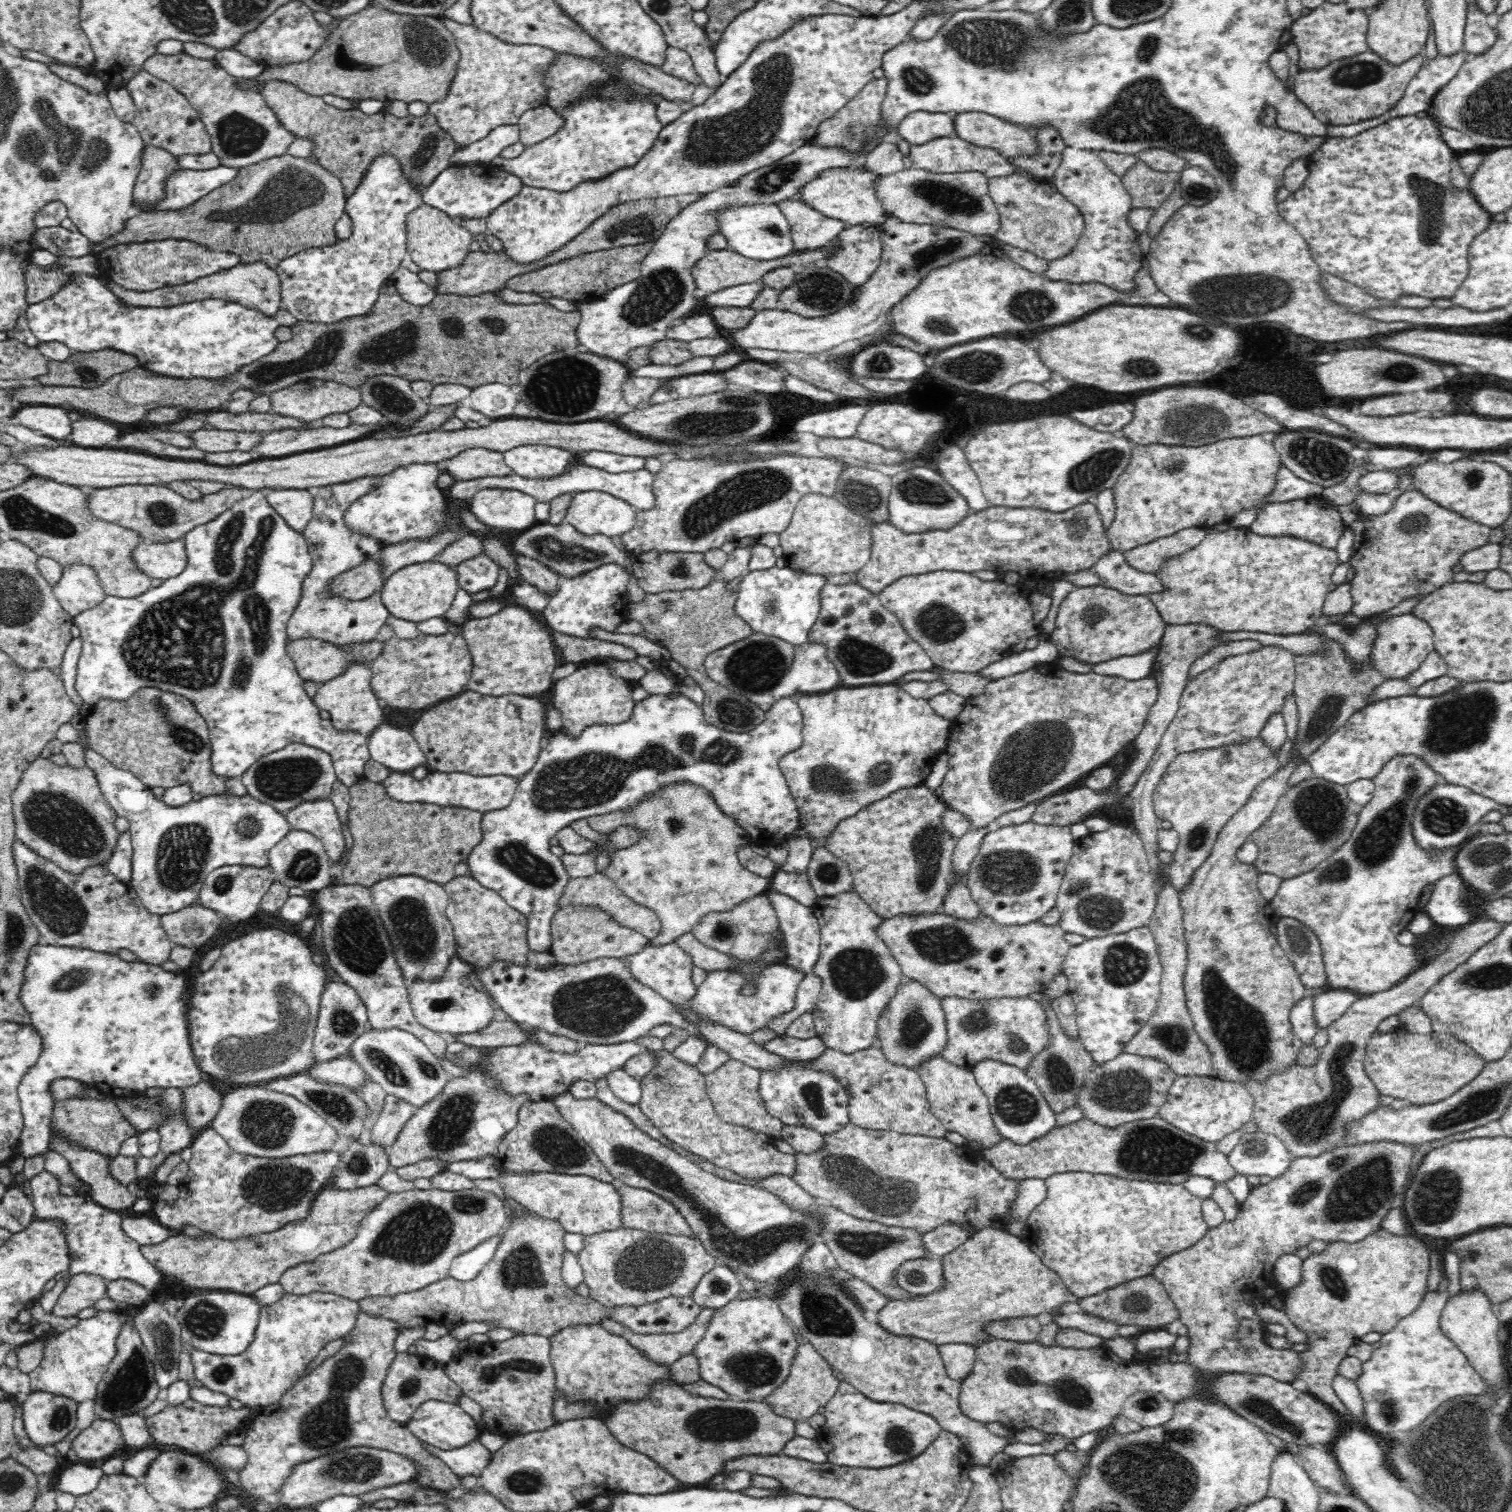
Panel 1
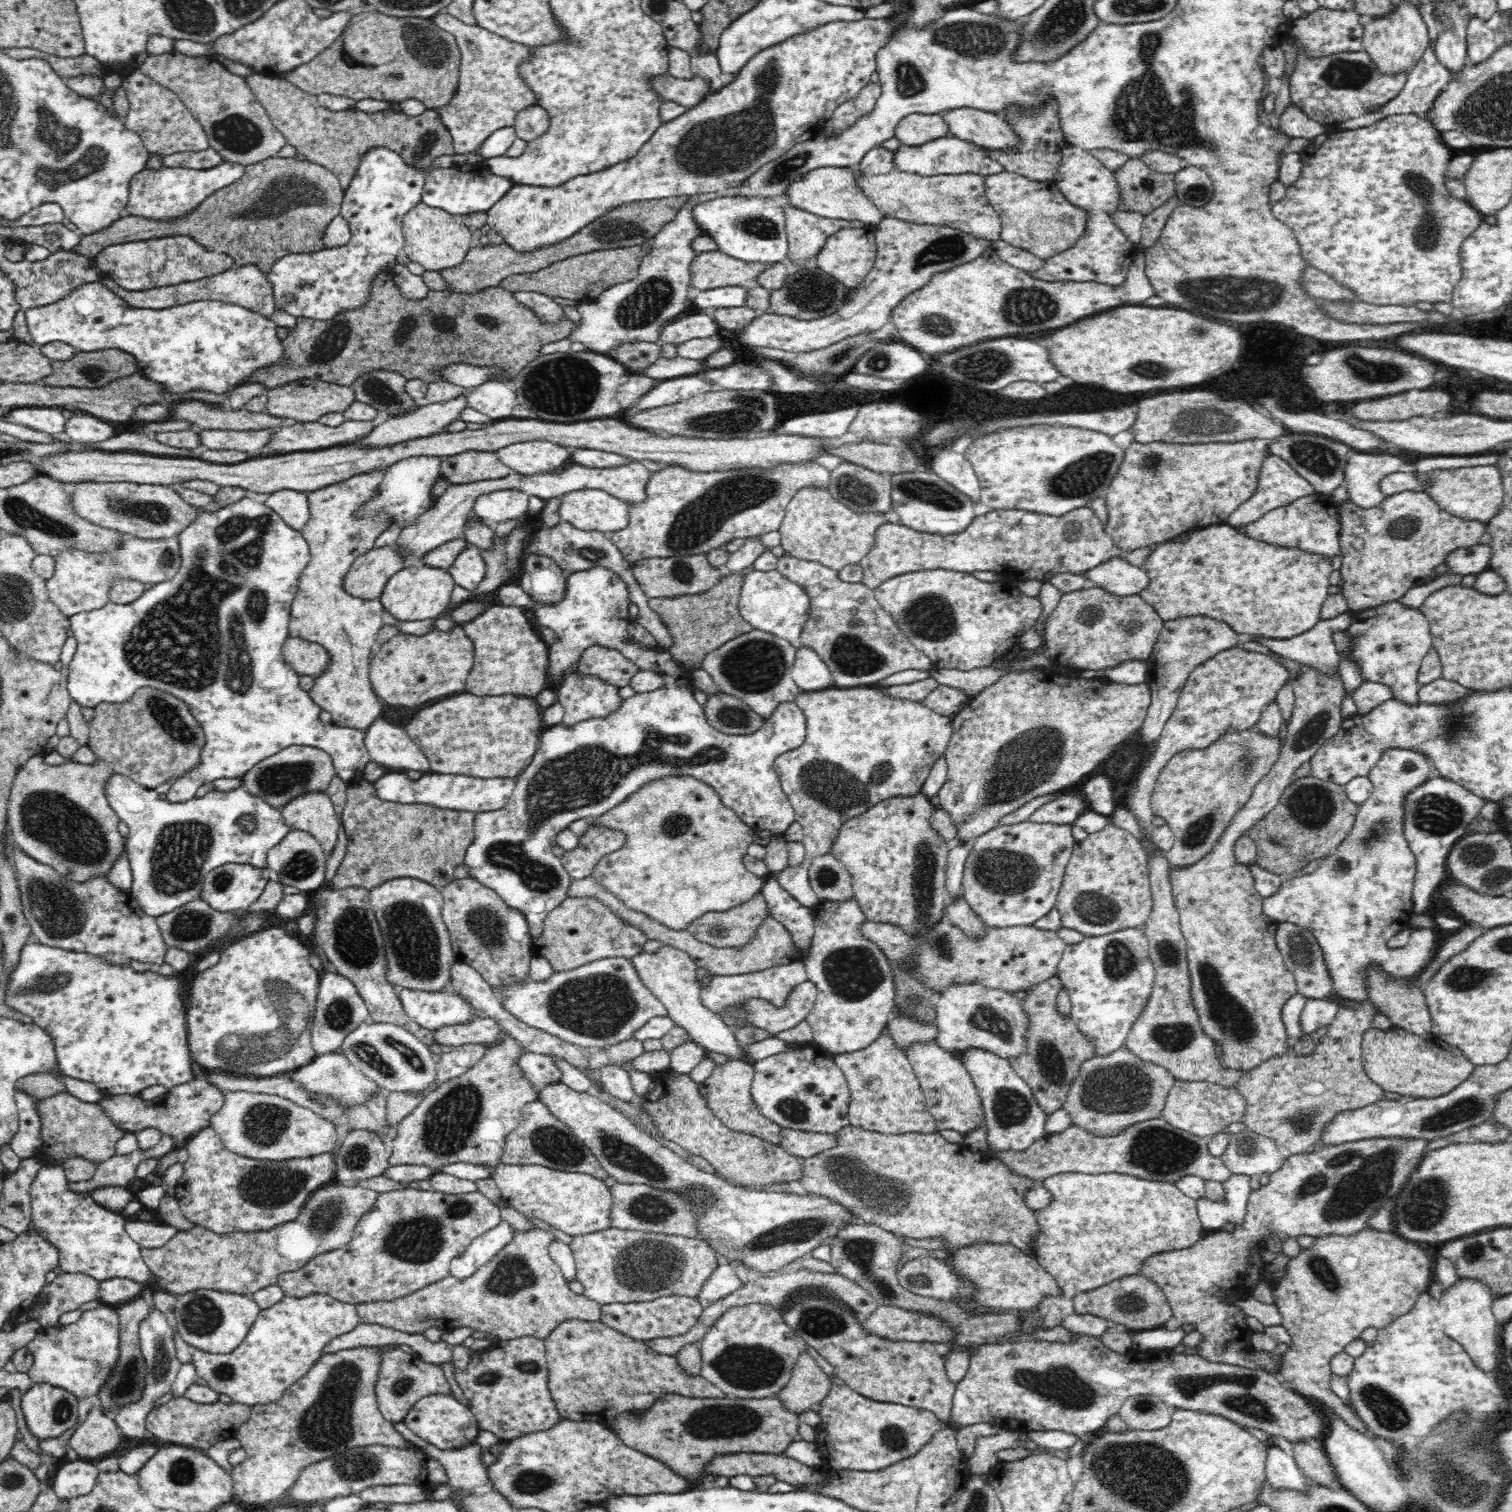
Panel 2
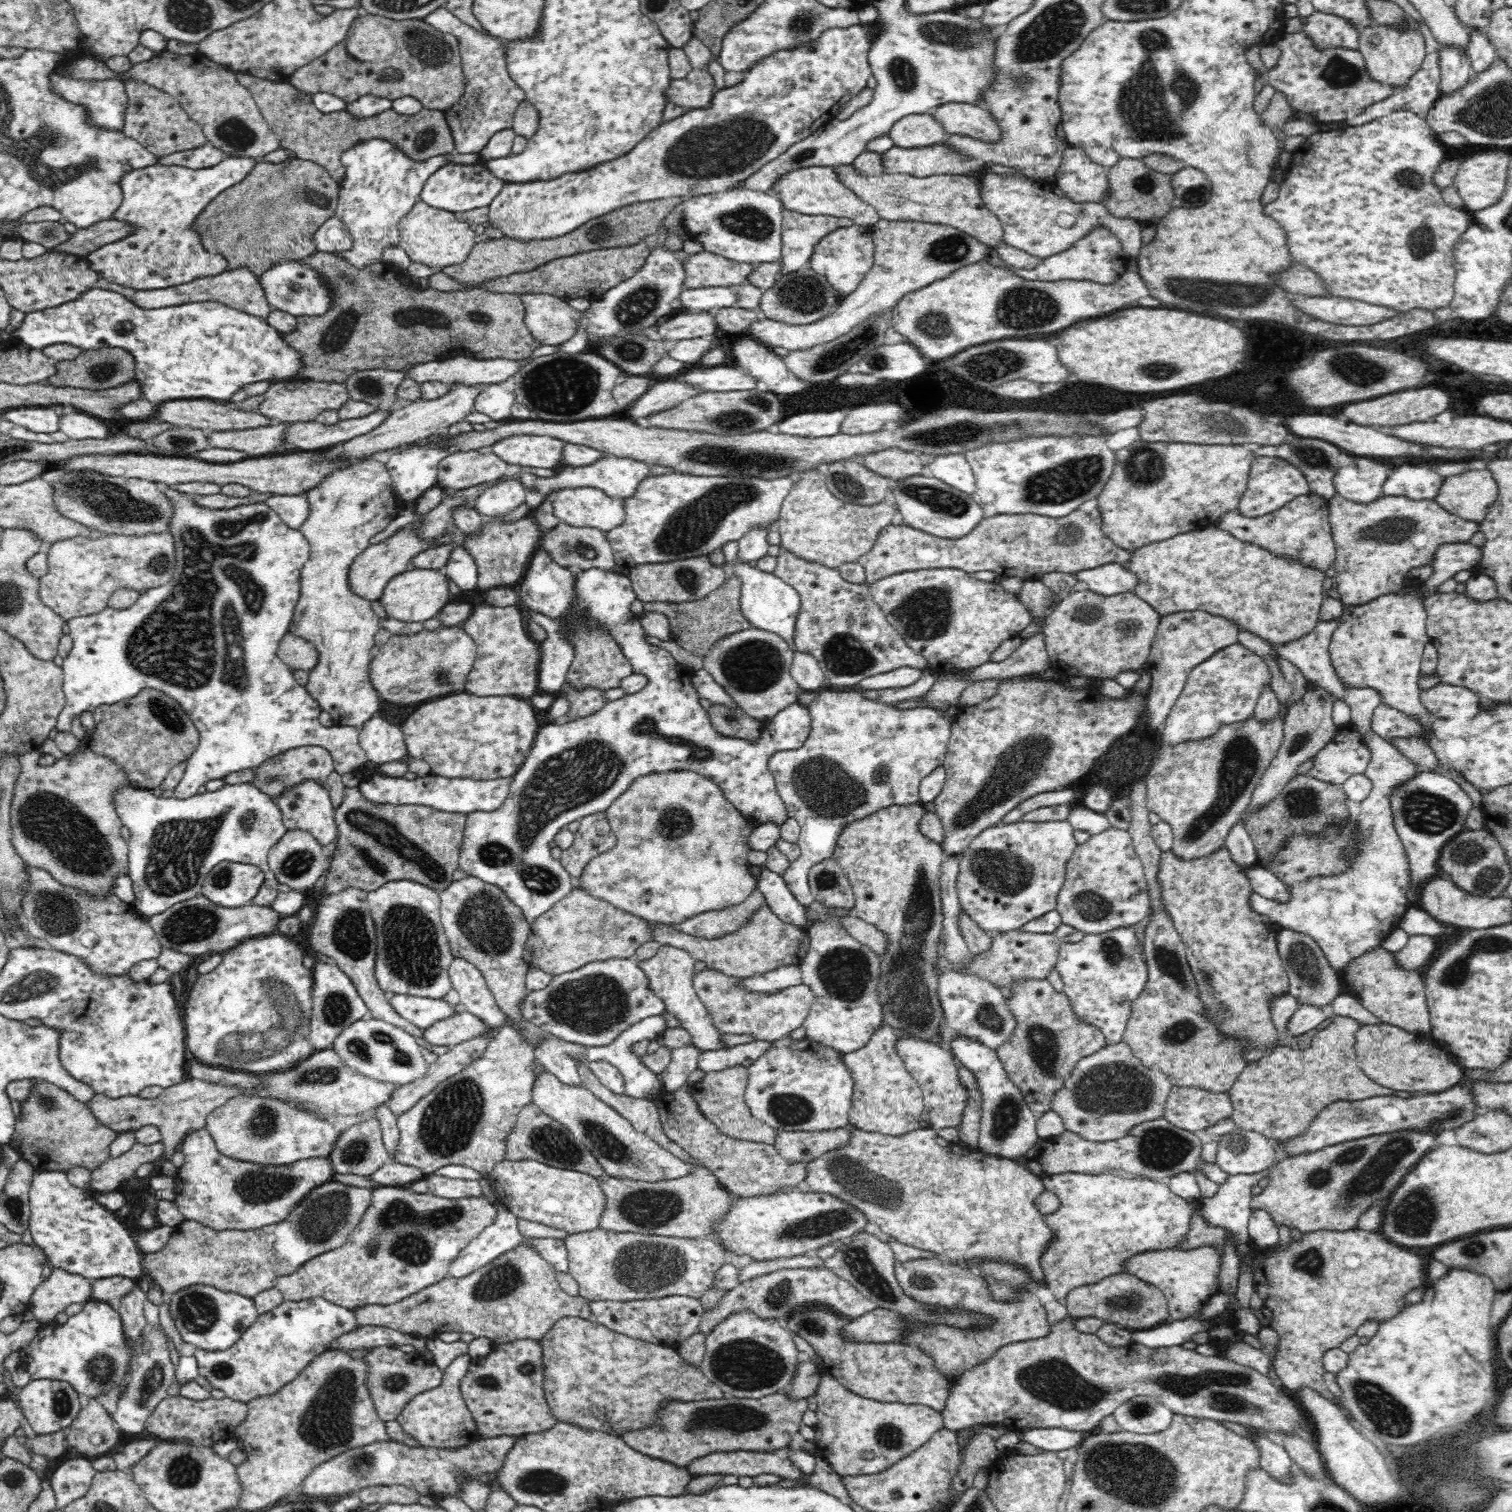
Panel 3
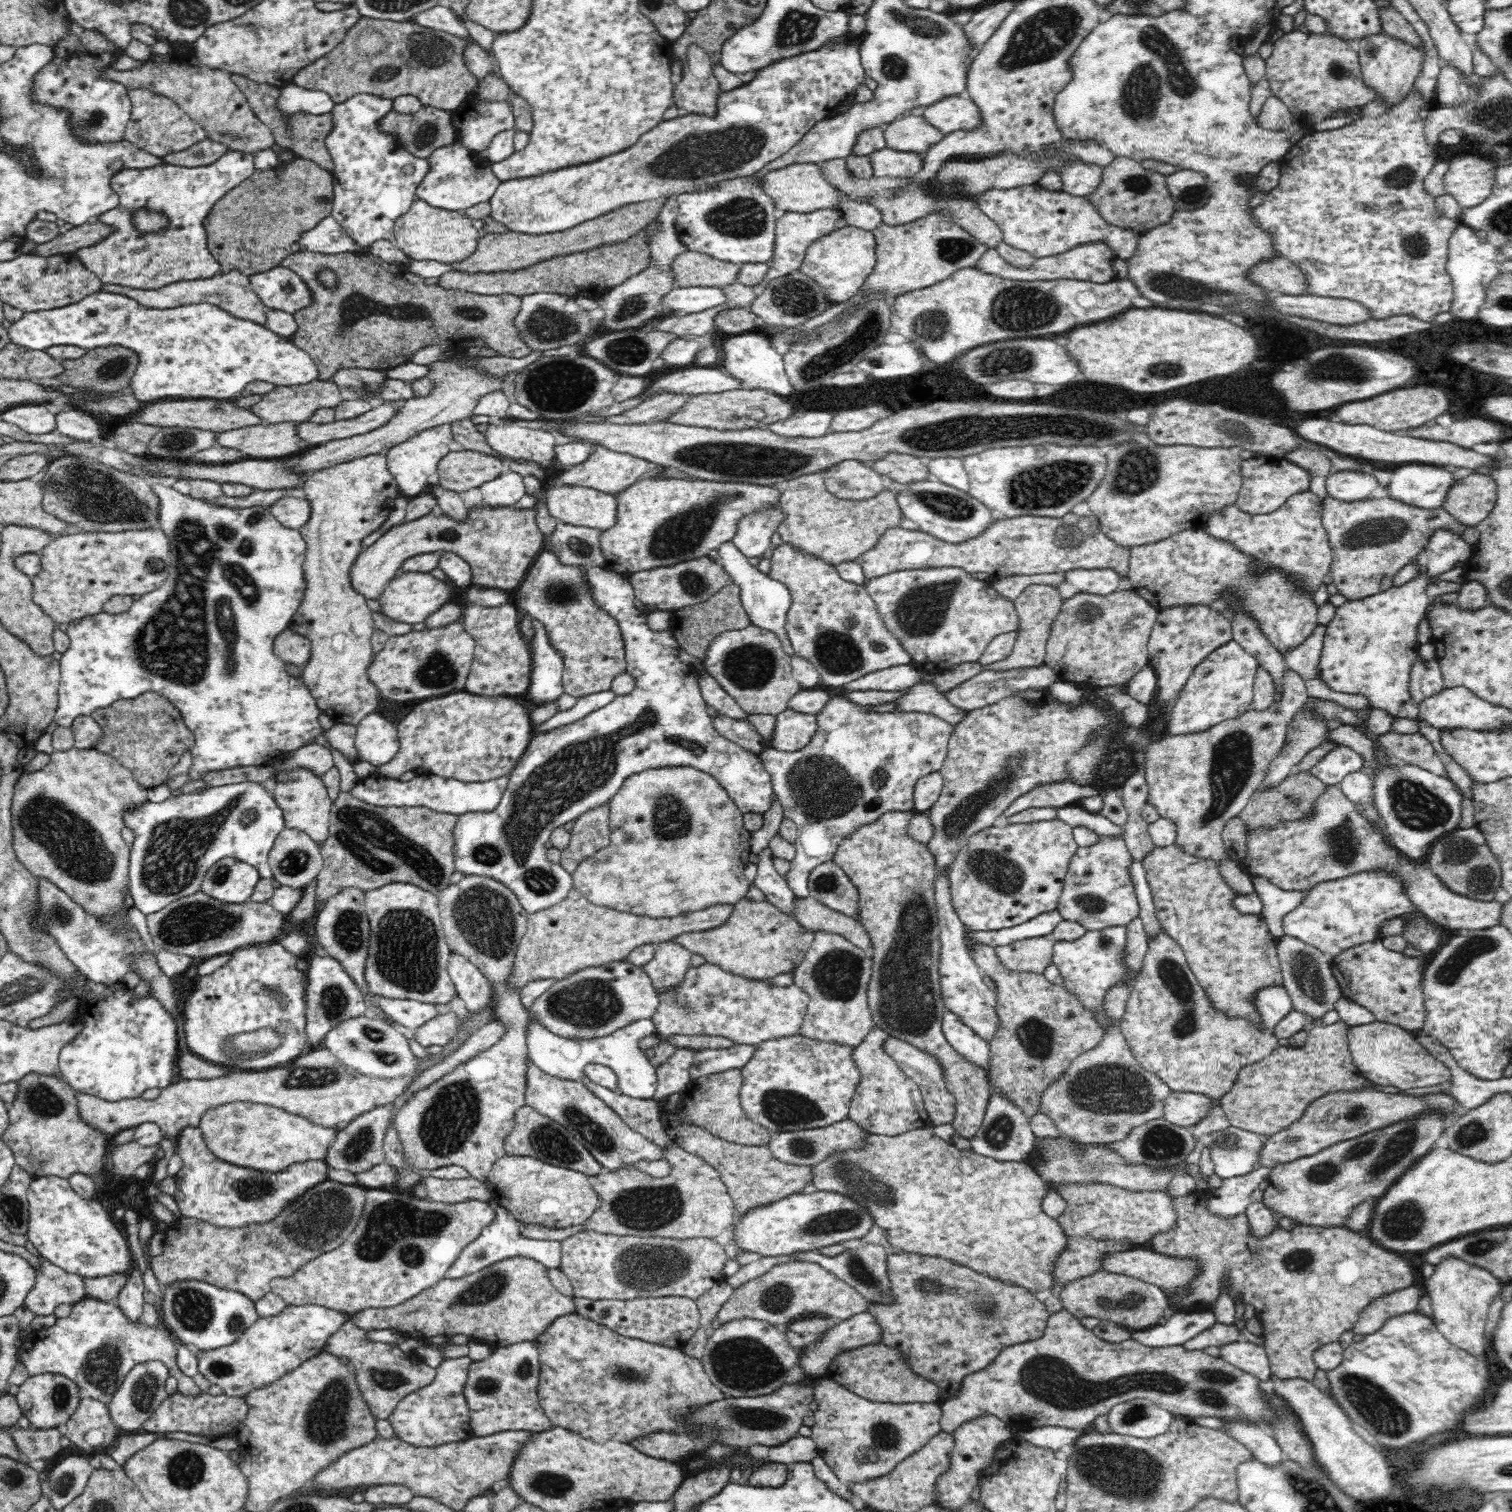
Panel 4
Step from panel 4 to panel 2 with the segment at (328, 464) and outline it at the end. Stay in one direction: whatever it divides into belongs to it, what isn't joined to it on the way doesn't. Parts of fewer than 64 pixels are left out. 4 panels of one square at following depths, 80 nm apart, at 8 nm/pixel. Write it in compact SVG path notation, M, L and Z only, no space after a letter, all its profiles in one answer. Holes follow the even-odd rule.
M458 395L452 400L437 403L420 403L415 411L398 415L397 417L387 417L381 425L378 425L374 430L371 430L366 436L361 439L356 439L353 444L364 444L364 447L384 447L393 446L396 442L406 442L412 438L427 437L430 434L438 434L445 432L444 428L458 420L461 410L467 406L466 396Z

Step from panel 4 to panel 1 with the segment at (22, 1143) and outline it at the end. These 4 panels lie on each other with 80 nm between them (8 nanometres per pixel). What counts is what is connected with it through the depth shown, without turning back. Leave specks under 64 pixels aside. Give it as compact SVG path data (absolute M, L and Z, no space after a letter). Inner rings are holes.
M114 1097L66 1099L56 1102L51 1120L52 1129L61 1132L73 1144L79 1144L88 1150L99 1150L100 1154L112 1158L119 1155L120 1147L125 1140L139 1134L134 1125L125 1119Z

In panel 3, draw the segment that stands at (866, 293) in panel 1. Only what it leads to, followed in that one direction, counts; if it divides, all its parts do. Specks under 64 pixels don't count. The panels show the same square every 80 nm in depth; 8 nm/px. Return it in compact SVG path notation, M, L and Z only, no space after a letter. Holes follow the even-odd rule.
M880 219L872 226L871 235L875 245L872 268L860 281L858 288L842 298L835 311L816 322L800 325L760 315L743 335L768 348L786 349L789 352L817 347L844 336L857 324L876 315L889 316L890 310L904 295L914 293L935 280L946 278L961 266L982 260L991 250L988 245L957 228L928 222Z

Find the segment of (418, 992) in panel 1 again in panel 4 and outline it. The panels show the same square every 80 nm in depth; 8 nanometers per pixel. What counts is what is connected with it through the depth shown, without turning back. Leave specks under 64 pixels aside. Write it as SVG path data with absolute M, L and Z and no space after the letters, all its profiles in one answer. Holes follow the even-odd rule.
M378 995L376 1003L391 1020L414 1030L440 1015L436 1005L406 998L385 998Z

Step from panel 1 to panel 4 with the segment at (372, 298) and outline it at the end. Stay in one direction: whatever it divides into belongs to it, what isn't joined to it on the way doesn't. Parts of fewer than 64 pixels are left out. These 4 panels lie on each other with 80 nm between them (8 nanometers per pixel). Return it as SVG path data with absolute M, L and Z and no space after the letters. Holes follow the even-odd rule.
M362 93L354 96L351 100L347 102L337 103L336 108L332 112L334 128L333 131L326 137L325 143L332 155L335 169L333 170L333 180L334 180L334 196L333 196L333 209L331 215L345 228L345 231L353 238L358 247L358 255L372 255L370 253L370 248L378 241L381 240L393 240L395 232L395 222L398 217L401 217L403 214L406 214L408 210L411 209L411 204L416 199L416 189L418 185L424 180L426 174L430 170L431 164L429 159L418 158L401 146L401 144L396 140L396 137L393 137L391 134L382 133L378 129L378 122L380 118L383 118L384 115L388 115L393 110L393 100L386 98L379 98L379 96L373 94ZM287 266L252 275L251 285L268 309L294 314L315 301L313 291Z

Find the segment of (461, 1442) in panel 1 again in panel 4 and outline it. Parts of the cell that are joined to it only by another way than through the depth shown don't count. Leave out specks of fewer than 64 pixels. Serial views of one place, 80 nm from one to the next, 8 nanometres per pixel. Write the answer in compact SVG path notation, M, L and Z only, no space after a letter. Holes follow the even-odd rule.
M468 1356L442 1361L436 1369L436 1378L431 1385L409 1394L399 1402L398 1408L388 1421L396 1430L399 1440L414 1447L436 1447L474 1438L470 1427L469 1407L464 1397L464 1384L473 1360Z

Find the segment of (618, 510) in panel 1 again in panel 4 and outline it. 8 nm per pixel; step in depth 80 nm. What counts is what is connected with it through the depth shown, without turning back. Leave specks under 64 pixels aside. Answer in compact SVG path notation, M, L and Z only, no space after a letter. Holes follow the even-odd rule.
M544 485L544 498L548 511L554 519L561 523L572 524L573 526L586 526L598 530L608 530L616 526L618 522L617 497L604 492L585 488L582 486L557 486Z

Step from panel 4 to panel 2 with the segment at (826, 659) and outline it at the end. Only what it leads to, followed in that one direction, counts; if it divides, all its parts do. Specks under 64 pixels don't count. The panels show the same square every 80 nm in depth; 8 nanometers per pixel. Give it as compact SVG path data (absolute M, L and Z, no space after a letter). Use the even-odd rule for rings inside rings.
M788 554L777 558L777 569L810 594L811 616L804 625L801 641L817 650L831 670L834 686L844 689L875 686L893 674L905 670L929 671L934 666L929 656L906 638L868 586L843 582L836 570Z

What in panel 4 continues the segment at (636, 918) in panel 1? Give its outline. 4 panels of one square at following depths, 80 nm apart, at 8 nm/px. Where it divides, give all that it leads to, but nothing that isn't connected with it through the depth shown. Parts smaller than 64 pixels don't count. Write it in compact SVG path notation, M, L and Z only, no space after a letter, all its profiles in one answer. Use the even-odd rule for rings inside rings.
M742 900L735 905L734 912L724 923L724 926L720 926L716 930L710 930L710 932L689 932L682 934L670 942L686 948L691 955L704 957L706 963L718 966L729 974L760 981L783 974L784 972L794 971L804 961L813 939L813 931L802 927L794 917L780 913L780 910L776 906L766 902L766 900L755 903L748 903L748 901Z

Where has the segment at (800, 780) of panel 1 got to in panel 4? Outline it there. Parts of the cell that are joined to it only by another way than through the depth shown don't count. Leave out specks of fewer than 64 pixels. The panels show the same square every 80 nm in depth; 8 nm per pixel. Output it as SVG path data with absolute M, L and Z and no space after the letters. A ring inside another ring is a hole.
M801 689L788 704L788 708L814 714L816 733L800 750L786 752L772 746L762 749L759 755L770 773L773 791L784 809L784 817L793 820L797 826L796 856L784 878L795 899L803 899L810 897L809 874L812 869L832 861L840 840L856 830L856 826L874 822L880 814L890 810L913 810L916 783L923 776L942 768L954 725L929 712L874 711L872 705L856 704L844 695L830 695L824 690Z

